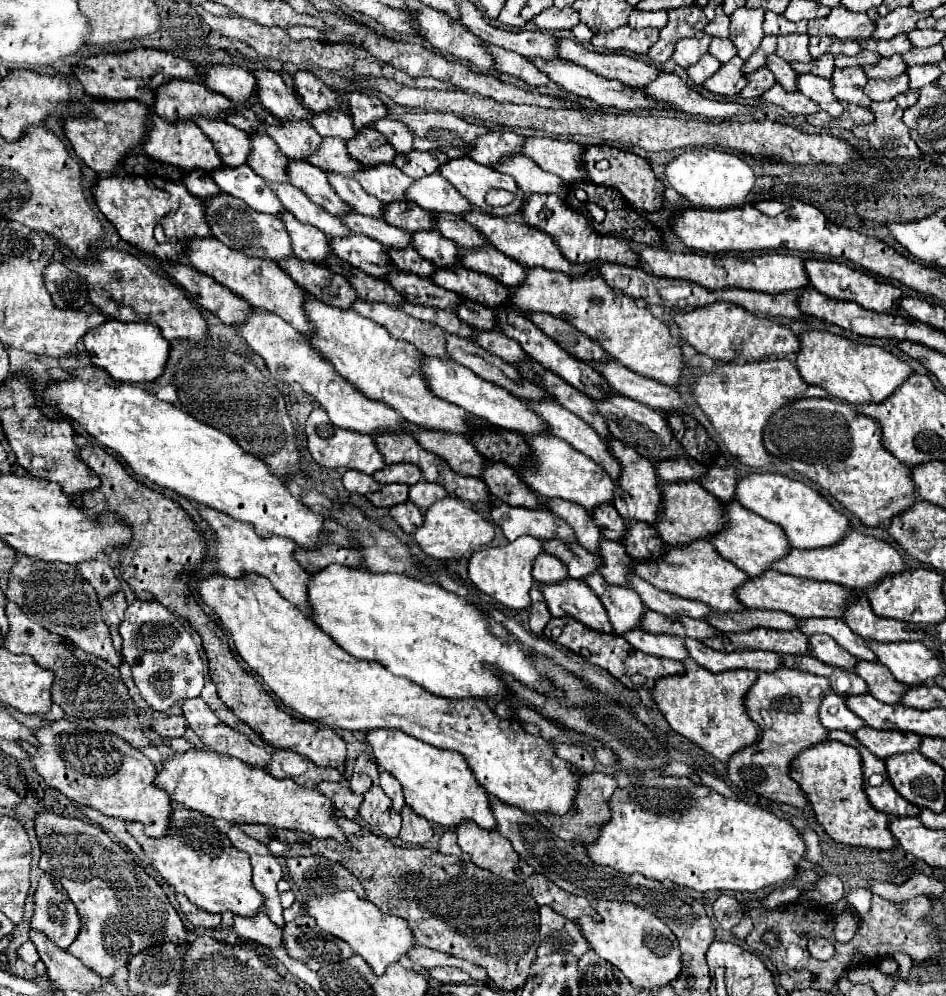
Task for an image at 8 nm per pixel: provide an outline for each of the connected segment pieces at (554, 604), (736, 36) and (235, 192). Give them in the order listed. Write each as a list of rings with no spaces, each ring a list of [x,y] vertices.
[[[567,577],[565,581],[553,583],[553,585],[539,583],[539,589],[541,589],[553,617],[571,615],[577,619],[577,613],[579,613],[579,621],[583,625],[593,627],[595,631],[601,631],[601,633],[613,633],[613,627],[605,613],[603,603],[585,585],[585,581]]]
[[[739,7],[735,13],[729,17],[731,27],[729,27],[729,39],[735,43],[739,57],[747,59],[753,51],[757,51],[761,39],[765,37],[763,33],[763,9],[747,9]]]
[[[249,165],[239,167],[219,167],[211,171],[217,187],[237,199],[243,199],[251,209],[263,211],[269,215],[281,215],[285,209],[279,205],[279,199],[267,187],[267,181],[261,179]]]

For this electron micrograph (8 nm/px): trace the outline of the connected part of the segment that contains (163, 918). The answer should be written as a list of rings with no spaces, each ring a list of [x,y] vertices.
[[[73,801],[71,815],[37,815],[35,831],[41,845],[41,871],[53,875],[63,885],[79,911],[81,931],[67,951],[79,957],[83,965],[101,977],[111,977],[115,969],[127,965],[127,959],[153,947],[157,941],[185,941],[185,925],[163,893],[159,881],[151,877],[139,861],[115,843],[101,827],[83,819]]]

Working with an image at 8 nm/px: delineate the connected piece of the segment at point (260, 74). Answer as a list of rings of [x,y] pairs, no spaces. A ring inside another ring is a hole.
[[[269,69],[253,71],[257,79],[255,95],[259,103],[277,119],[309,119],[313,113],[303,111],[299,107],[299,99],[295,99],[293,79],[287,73],[277,73]]]

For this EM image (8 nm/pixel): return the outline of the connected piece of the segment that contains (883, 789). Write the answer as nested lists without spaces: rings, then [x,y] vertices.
[[[885,777],[885,781],[879,787],[869,787],[865,783],[865,793],[867,797],[871,797],[871,805],[881,811],[887,813],[891,817],[917,817],[919,815],[919,807],[915,807],[913,803],[907,803],[907,799],[903,799],[893,787],[891,781]]]

